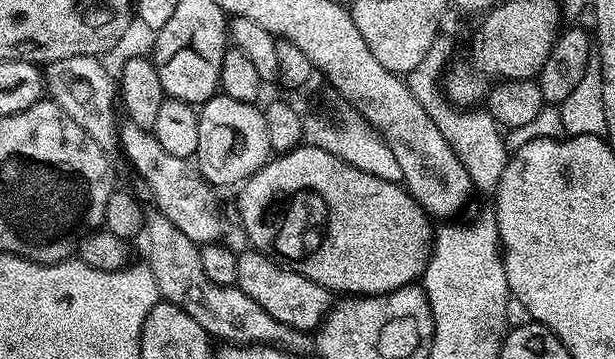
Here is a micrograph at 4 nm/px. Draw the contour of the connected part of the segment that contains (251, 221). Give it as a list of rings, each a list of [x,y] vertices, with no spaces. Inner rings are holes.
[[[298,145],[276,154],[238,188],[239,219],[251,242],[248,244],[332,293],[349,291],[355,297],[383,295],[414,284],[431,256],[433,226],[427,212],[399,183],[373,177],[373,173],[349,165],[326,146],[307,146]]]

